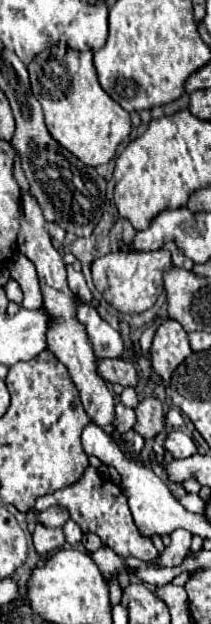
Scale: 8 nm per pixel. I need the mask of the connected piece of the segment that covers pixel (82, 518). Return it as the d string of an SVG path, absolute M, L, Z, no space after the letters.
M87 467L85 469L85 475L79 483L59 491L59 493L53 493L53 495L47 495L47 497L39 497L37 503L35 503L35 511L45 511L49 507L63 507L69 511L69 517L81 527L83 533L95 533L101 537L101 541L111 547L117 555L121 557L127 557L127 555L133 555L141 561L151 561L159 555L157 547L151 543L151 539L147 539L139 527L135 525L133 521L133 515L131 515L131 509L127 505L127 497L123 495L121 487L111 483L109 479L105 479L95 467Z

